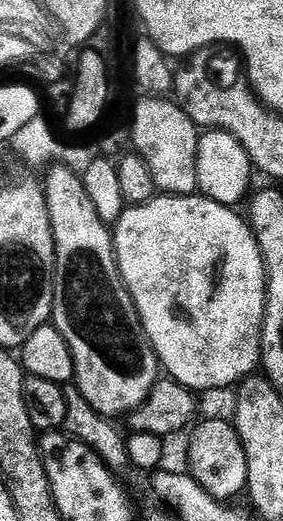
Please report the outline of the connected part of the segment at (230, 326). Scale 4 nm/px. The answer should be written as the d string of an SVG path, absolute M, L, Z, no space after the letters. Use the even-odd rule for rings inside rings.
M196 194L194 196L156 195L148 204L128 206L118 224L114 225L115 260L119 264L119 272L123 275L123 284L135 305L135 315L141 325L142 335L155 359L168 377L176 380L181 386L198 394L205 390L217 390L238 385L260 367L263 354L263 312L267 308L267 268L263 264L263 255L255 235L251 232L250 223L238 216L234 207L213 202L209 197Z

